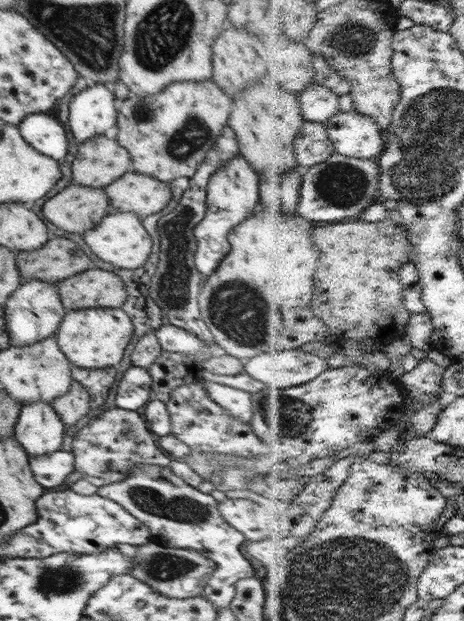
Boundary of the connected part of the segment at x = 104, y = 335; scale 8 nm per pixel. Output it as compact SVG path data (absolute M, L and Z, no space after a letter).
M92 307L92 309L67 310L55 335L58 347L73 366L104 369L118 366L133 332L132 320L121 308Z

